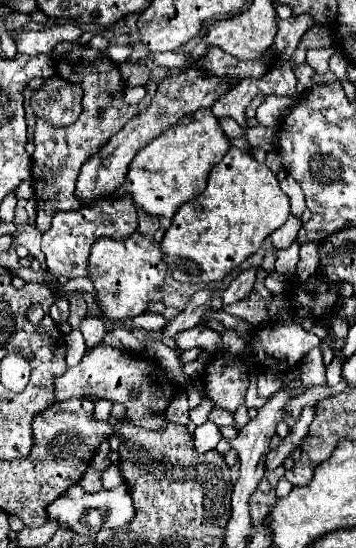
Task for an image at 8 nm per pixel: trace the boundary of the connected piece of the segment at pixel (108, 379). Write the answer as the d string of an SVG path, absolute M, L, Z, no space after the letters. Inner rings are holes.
M105 342L89 348L83 360L75 368L67 368L67 374L55 382L55 400L69 398L105 398L125 406L125 420L147 430L163 430L169 422L165 410L173 396L179 392L177 384L165 376L165 370L153 360L145 360L125 348L115 348ZM139 388L141 396L137 400L129 398L129 390Z

